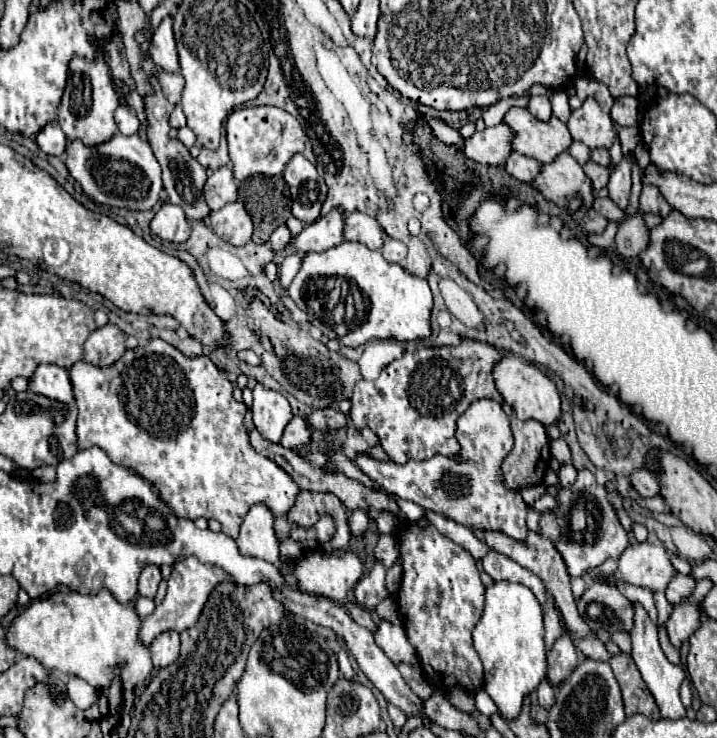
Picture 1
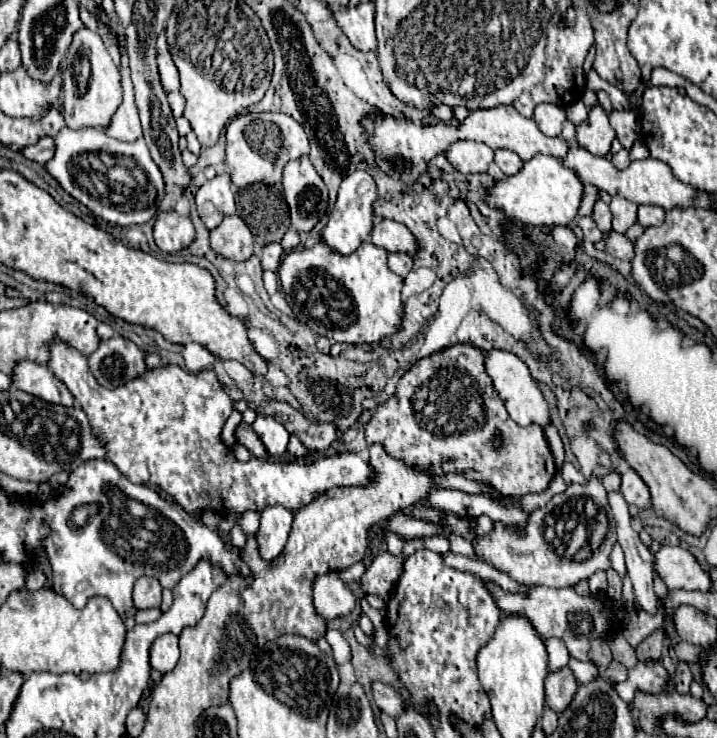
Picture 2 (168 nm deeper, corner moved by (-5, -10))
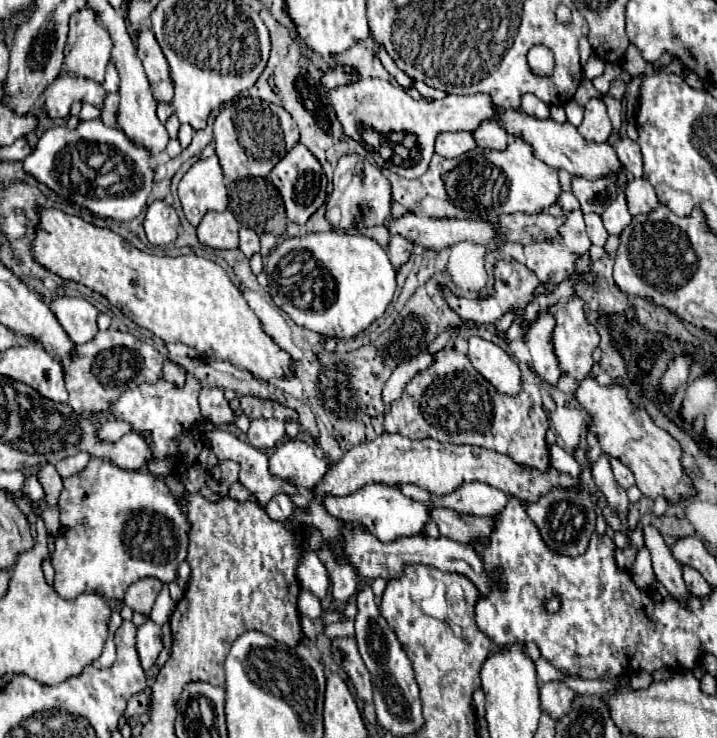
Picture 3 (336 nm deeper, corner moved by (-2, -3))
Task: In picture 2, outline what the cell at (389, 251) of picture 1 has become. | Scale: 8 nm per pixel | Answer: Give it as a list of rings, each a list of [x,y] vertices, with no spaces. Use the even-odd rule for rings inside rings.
[[[390,253],[388,255],[388,269],[398,273],[400,277],[406,277],[412,269],[412,257],[406,255],[406,253]]]

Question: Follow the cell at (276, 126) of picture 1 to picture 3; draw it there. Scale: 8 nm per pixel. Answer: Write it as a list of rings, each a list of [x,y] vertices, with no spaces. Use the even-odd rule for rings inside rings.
[[[237,98],[215,118],[215,146],[223,174],[229,182],[247,176],[265,178],[275,164],[299,142],[299,128],[291,114],[277,104],[257,98]]]

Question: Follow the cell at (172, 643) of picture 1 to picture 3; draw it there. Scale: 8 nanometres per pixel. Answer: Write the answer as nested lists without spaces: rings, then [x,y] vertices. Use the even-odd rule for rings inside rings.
[[[147,620],[145,624],[139,626],[137,630],[137,652],[141,666],[147,670],[155,664],[157,656],[163,650],[163,632],[161,626],[155,624],[153,620]]]

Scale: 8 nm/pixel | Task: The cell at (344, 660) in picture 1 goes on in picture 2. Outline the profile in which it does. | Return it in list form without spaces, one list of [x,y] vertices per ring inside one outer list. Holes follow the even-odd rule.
[[[326,627],[324,637],[326,637],[328,645],[332,647],[332,655],[334,655],[334,659],[336,659],[336,663],[338,663],[338,665],[340,665],[340,663],[350,661],[350,647],[348,647],[348,643],[346,643],[346,639],[342,637],[342,633],[340,633],[340,631]]]

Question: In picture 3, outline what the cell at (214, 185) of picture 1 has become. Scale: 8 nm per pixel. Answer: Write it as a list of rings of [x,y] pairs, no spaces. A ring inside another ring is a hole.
[[[217,156],[199,160],[179,182],[179,198],[187,220],[197,226],[209,210],[227,210],[227,186]]]

